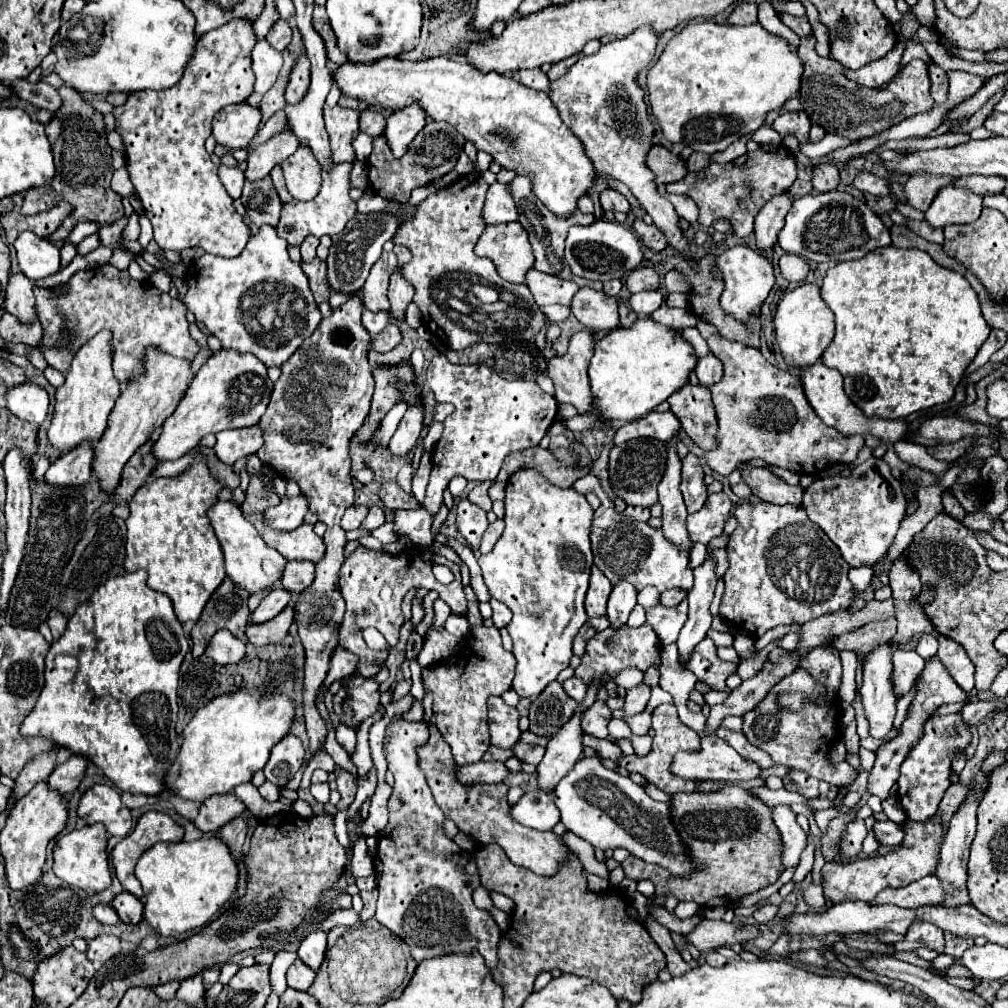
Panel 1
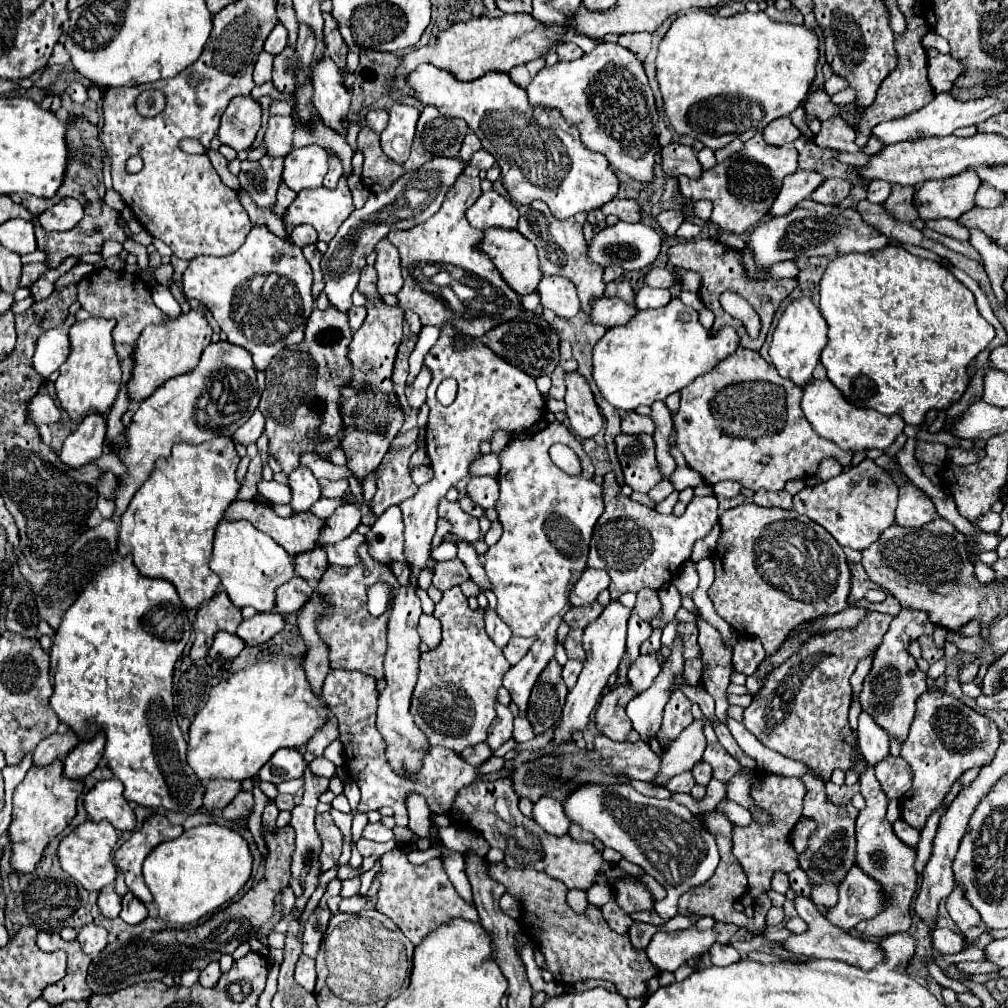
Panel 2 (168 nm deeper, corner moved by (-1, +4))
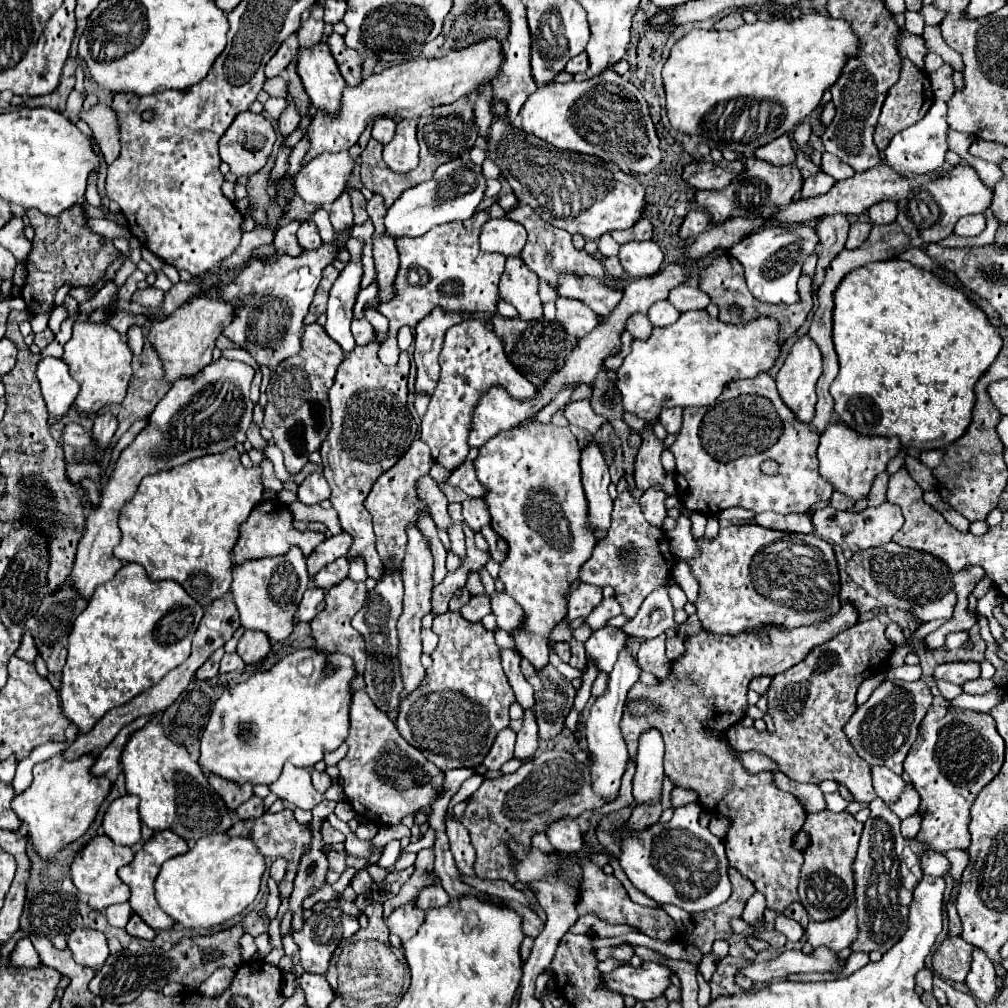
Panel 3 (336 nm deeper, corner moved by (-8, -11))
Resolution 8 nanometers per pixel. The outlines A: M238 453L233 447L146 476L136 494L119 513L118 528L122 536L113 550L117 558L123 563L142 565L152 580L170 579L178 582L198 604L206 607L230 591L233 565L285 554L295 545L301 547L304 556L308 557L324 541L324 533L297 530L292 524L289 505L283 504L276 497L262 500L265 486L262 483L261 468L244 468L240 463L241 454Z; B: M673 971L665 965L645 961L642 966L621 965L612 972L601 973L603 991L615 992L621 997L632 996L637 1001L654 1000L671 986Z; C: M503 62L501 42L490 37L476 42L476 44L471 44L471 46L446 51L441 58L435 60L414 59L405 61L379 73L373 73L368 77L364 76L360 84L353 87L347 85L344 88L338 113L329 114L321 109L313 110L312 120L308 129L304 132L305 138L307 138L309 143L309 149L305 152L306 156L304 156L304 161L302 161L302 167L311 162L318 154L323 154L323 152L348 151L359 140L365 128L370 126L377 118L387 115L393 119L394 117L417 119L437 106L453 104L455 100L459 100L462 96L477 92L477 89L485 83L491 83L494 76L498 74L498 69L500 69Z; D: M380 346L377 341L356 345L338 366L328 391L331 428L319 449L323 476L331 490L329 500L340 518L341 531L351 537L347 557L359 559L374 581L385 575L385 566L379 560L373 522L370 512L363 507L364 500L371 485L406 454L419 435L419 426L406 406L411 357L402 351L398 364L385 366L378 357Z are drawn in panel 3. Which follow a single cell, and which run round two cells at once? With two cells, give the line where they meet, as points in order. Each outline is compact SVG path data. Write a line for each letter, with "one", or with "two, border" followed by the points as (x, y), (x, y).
A: two, border (262, 500), (253, 507), (239, 527), (238, 539), (232, 550), (233, 564)
B: one
C: one
D: one

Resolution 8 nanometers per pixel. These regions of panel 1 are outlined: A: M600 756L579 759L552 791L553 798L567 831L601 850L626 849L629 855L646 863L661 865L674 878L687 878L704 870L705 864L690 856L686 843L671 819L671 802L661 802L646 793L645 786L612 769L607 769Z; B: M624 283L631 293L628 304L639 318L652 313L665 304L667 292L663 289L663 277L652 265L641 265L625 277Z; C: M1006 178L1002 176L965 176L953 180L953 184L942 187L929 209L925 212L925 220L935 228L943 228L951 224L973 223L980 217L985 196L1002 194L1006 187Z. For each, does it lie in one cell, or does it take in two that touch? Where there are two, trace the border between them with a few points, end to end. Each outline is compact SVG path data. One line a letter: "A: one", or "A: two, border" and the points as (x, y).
A: one
B: two, border (662, 288), (641, 290), (631, 294)
C: two, border (952, 184), (957, 187), (967, 187), (983, 199)

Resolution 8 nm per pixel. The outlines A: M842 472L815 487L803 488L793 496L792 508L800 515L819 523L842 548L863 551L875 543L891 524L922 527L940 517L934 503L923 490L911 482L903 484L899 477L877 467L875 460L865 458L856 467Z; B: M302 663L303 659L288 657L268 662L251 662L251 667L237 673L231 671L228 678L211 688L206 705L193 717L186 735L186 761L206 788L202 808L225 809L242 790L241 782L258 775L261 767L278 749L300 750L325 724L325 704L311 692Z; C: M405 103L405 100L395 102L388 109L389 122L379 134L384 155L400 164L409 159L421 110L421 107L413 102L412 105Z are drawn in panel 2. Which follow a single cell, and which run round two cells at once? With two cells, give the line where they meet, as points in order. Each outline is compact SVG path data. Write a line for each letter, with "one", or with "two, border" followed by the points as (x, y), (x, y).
A: two, border (895, 476), (893, 479), (898, 487), (897, 505), (894, 514), (895, 523)
B: two, border (240, 782), (233, 779), (213, 779), (204, 784)
C: one

